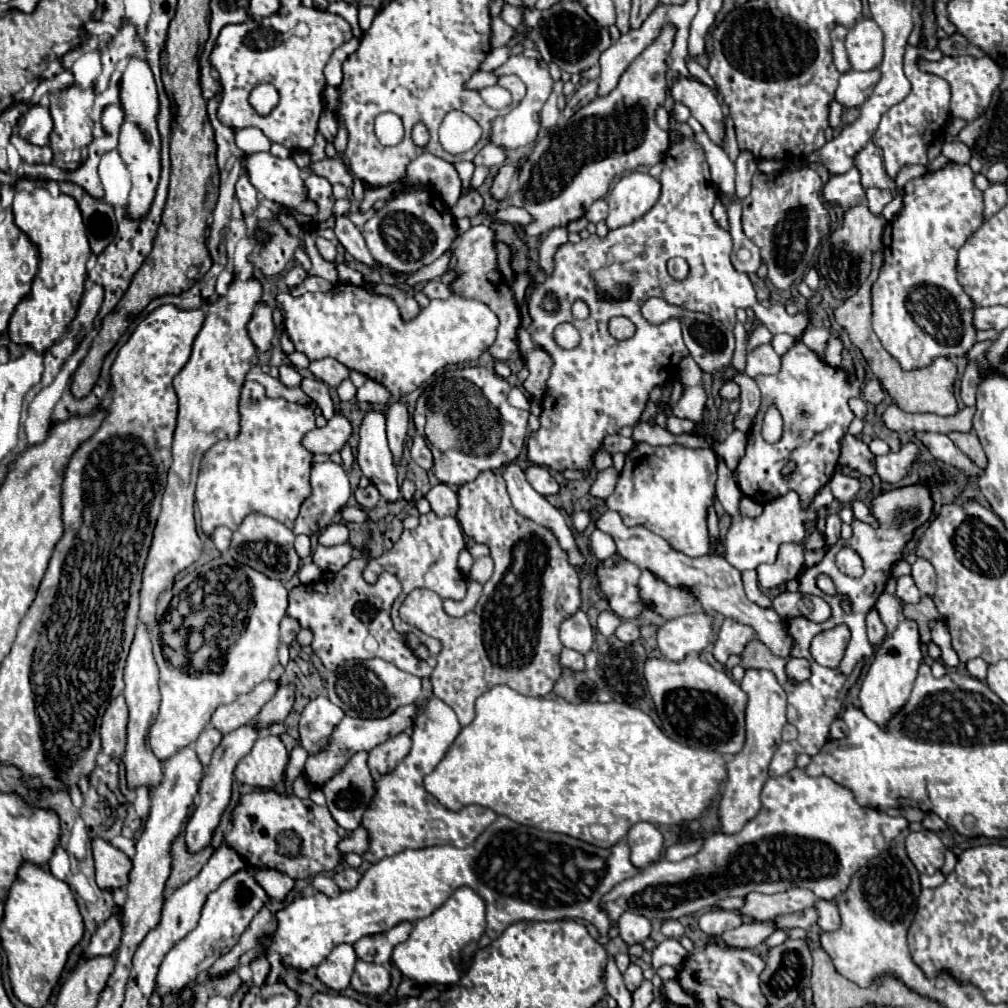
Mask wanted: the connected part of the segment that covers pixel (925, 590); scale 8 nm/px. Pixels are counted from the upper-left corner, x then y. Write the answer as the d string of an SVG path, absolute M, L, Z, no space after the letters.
M918 558L914 564L912 564L912 578L918 586L918 590L922 594L928 594L932 596L934 594L934 584L936 584L936 576L934 576L934 568L932 564L926 560L926 558Z

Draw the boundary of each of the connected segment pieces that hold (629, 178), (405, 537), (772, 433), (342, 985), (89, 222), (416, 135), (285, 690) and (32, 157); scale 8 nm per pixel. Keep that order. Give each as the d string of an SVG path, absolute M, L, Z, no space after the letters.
M636 170L624 174L606 198L610 206L606 218L608 228L614 230L626 226L648 212L648 208L652 208L652 204L656 204L656 200L660 198L660 188L660 182L646 172Z
M428 512L424 516L420 516L420 524L414 530L404 530L400 540L386 550L382 556L372 558L364 570L364 580L368 584L374 584L378 580L378 576L384 570L390 570L392 574L398 576L398 580L402 582L402 594L396 598L396 602L392 604L392 622L394 628L400 634L408 634L414 632L412 626L406 626L400 618L398 618L398 608L402 604L402 600L414 590L414 588L428 588L434 590L436 594L440 594L442 598L454 598L460 600L464 598L466 592L466 578L462 576L462 572L456 566L456 556L460 552L460 548L464 548L464 536L462 536L462 528L458 524L458 520L454 516L444 516L438 518L434 512Z
M774 404L768 406L768 410L764 414L762 436L764 436L766 442L776 442L782 436L782 416L780 416L780 412Z
M350 944L336 946L330 956L318 966L318 978L332 990L342 992L350 986L350 976L356 964L356 954Z
M68 180L60 182L60 192L68 192L80 204L90 248L94 254L100 254L116 238L118 222L116 222L114 208L106 200L90 196L84 188Z
M418 123L412 130L412 138L417 146L424 147L429 140L429 134L427 128Z
M280 684L274 698L260 710L260 716L254 720L260 730L268 728L272 722L284 722L284 718L290 714L296 698L296 684Z
M18 128L12 134L12 144L16 146L16 150L20 152L20 156L22 156L24 162L30 162L30 164L34 164L34 162L52 162L52 148L50 146L30 144L28 140L24 140L18 134Z

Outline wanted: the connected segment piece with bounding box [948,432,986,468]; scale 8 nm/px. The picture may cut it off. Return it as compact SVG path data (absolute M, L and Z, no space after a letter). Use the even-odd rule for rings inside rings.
M950 432L950 440L980 468L986 468L986 454L980 446L980 440L976 434L960 434L960 432Z

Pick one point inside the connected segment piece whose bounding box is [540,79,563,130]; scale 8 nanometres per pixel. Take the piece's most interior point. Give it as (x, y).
(550, 112)

